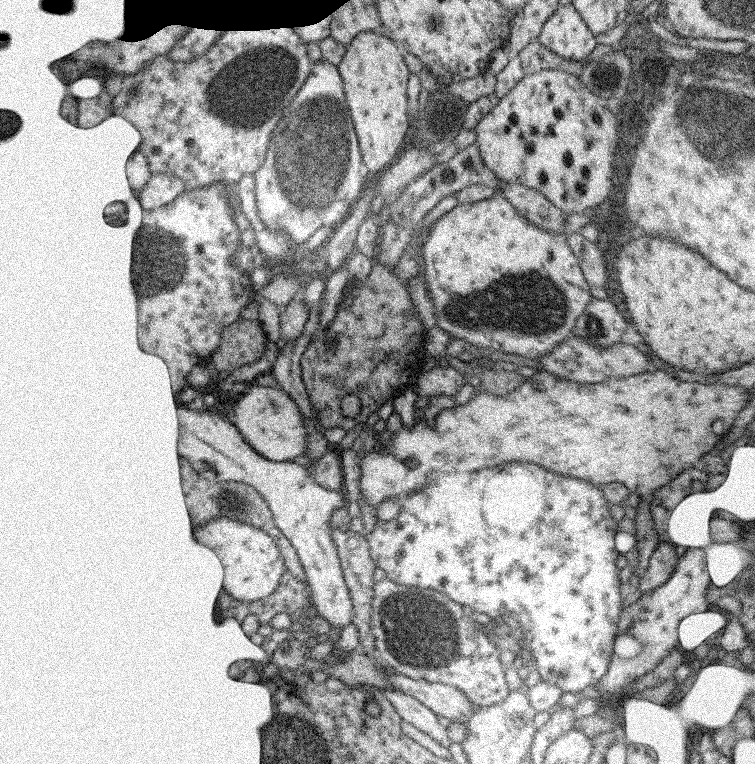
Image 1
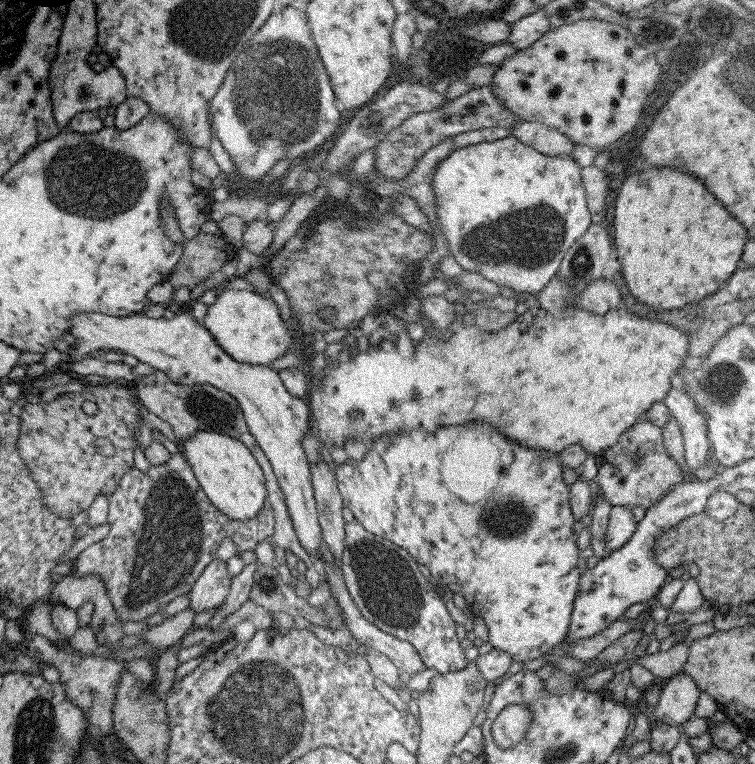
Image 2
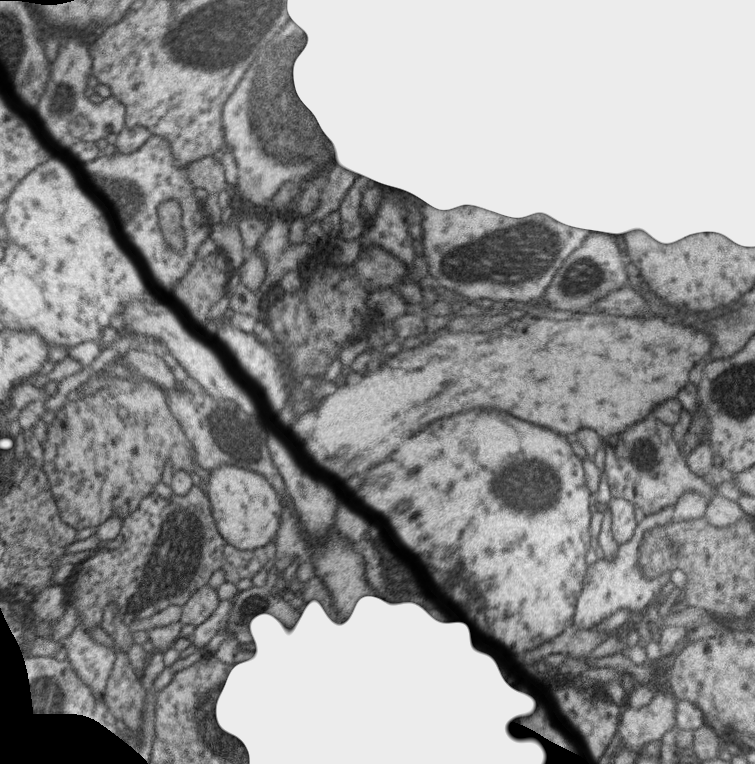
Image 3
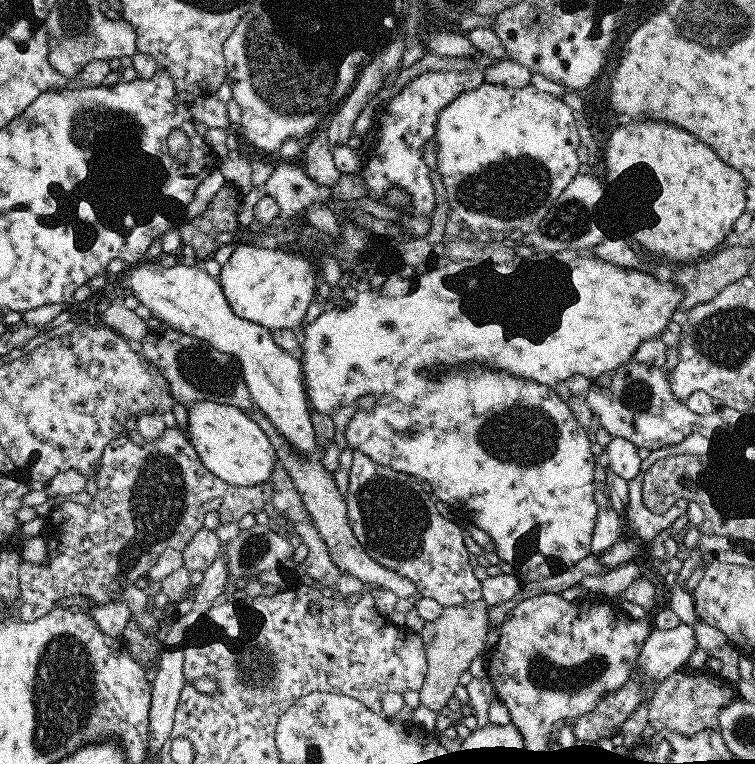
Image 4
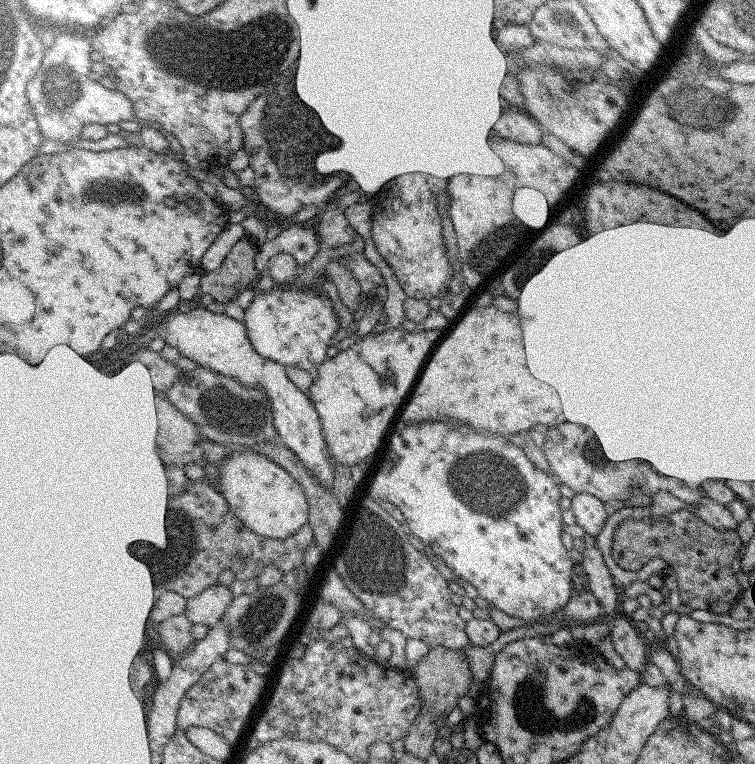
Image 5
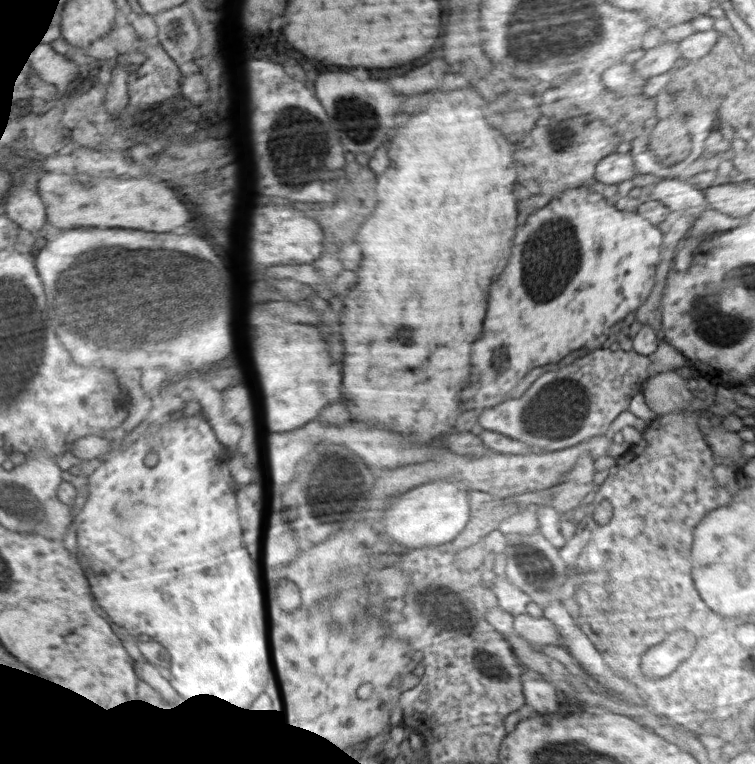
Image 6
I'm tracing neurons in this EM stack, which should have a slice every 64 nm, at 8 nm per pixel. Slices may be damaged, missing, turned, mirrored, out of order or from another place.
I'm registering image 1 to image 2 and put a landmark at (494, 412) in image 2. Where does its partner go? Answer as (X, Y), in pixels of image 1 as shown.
(526, 454)

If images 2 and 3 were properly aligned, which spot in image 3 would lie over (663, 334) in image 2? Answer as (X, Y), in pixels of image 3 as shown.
(693, 335)

